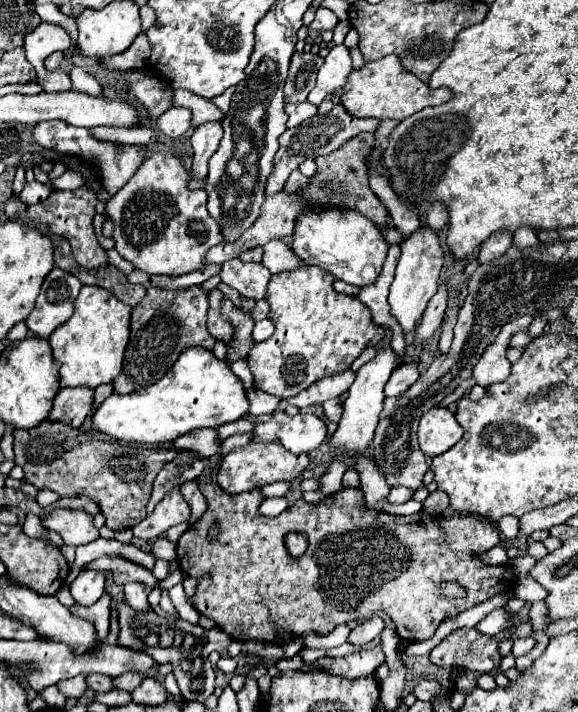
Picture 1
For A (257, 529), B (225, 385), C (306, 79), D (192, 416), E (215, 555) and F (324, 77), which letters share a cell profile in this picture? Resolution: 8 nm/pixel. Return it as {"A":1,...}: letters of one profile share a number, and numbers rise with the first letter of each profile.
{"A":1,"B":2,"C":3,"D":2,"E":1,"F":4}

